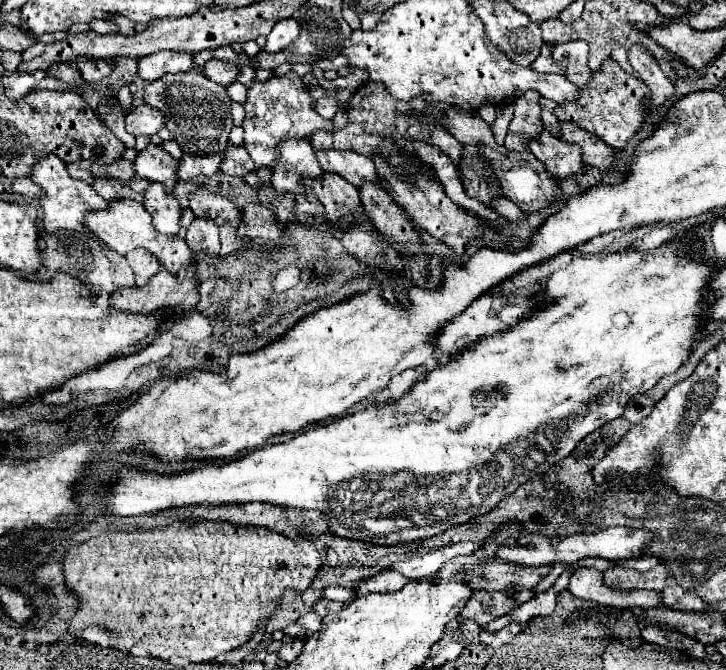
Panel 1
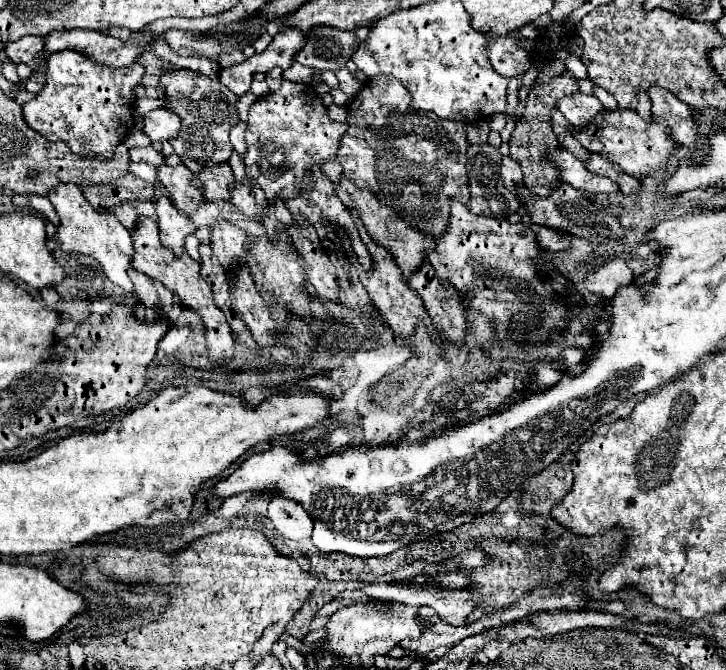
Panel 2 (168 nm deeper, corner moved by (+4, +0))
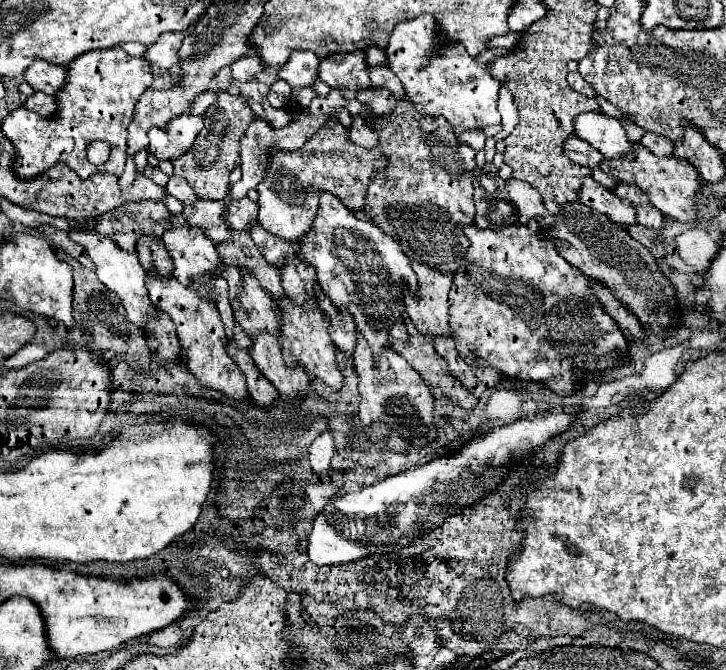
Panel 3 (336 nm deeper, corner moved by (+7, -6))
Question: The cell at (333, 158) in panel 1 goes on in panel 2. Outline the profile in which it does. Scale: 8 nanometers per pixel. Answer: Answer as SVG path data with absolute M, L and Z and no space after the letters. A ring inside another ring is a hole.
M342 175L338 183L334 183L334 189L336 189L336 195L350 209L356 209L360 213L360 217L362 217L368 233L372 235L372 239L392 253L396 265L402 269L404 279L420 267L420 263L426 259L426 253L434 247L432 239L428 239L422 231L416 231L414 227L408 227L408 223L404 223L404 215L400 215L400 211L384 205L380 199L376 199L376 195L372 195L372 191L368 191L364 187L356 187L356 183L352 183L352 179L348 179L346 175Z

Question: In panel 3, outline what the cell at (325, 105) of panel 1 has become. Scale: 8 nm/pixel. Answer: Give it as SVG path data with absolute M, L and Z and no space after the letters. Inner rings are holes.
M353 115L353 127L349 129L349 137L359 147L365 147L365 149L375 149L377 147L377 131L371 125L367 125L361 119L361 115Z

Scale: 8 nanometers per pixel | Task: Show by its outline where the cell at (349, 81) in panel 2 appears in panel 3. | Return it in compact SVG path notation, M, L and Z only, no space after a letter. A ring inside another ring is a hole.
M363 89L363 91L357 91L357 101L361 101L367 107L371 107L371 111L377 117L391 115L393 109L395 109L395 99L393 99L393 95L391 95L389 89L381 89L381 91Z

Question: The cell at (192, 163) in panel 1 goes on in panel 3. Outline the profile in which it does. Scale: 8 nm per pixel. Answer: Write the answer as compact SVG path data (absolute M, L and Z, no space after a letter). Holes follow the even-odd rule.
M247 197L241 201L231 201L227 205L227 221L237 231L249 231L251 225L257 223L257 211L257 205Z

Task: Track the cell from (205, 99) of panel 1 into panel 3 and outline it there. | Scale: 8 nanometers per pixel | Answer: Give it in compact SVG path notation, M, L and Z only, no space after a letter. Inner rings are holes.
M223 91L217 97L215 109L209 109L209 113L205 113L205 119L207 119L205 127L197 135L195 143L185 155L173 161L173 167L175 167L175 175L187 179L187 183L191 185L193 193L199 199L223 201L229 195L229 175L237 165L241 165L239 139L247 131L249 123L255 119L255 113L243 95L229 95Z

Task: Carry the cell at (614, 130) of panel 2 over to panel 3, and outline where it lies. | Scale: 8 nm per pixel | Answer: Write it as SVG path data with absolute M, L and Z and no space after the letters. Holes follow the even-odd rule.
M635 143L631 155L623 159L604 159L599 166L605 173L611 174L616 181L637 185L643 193L651 197L651 203L665 217L681 223L693 223L697 219L695 197L701 191L701 179L697 169L693 169L689 161L683 161L677 157L655 157L649 149Z

